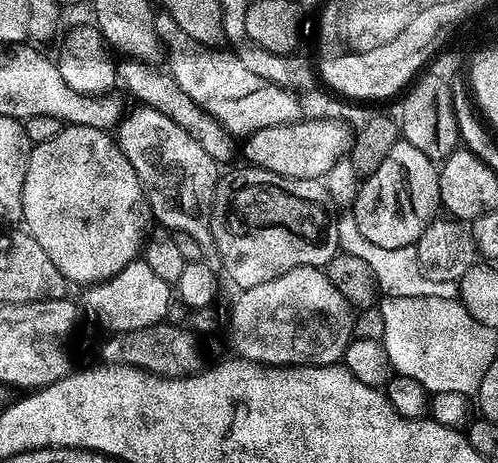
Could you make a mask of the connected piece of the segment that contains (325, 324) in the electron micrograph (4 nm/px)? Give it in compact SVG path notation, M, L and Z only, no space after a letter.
M300 266L291 268L291 272L283 272L283 276L275 276L275 280L267 280L267 284L255 284L255 288L247 288L238 293L233 307L229 310L229 338L233 341L236 357L244 358L247 362L258 362L261 366L332 366L340 363L345 357L347 344L354 338L353 320L355 311L342 294L335 289L335 284L325 275L324 269L319 266Z

